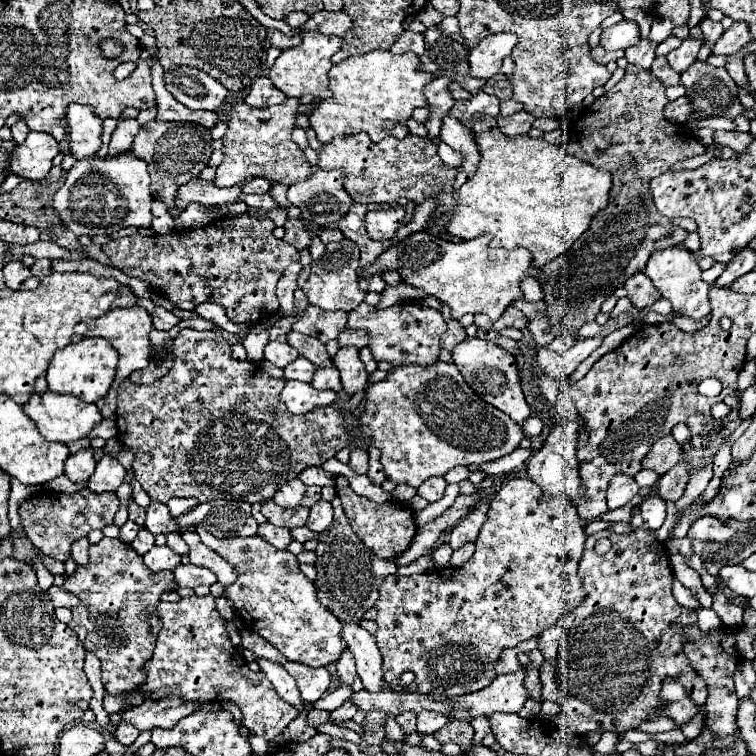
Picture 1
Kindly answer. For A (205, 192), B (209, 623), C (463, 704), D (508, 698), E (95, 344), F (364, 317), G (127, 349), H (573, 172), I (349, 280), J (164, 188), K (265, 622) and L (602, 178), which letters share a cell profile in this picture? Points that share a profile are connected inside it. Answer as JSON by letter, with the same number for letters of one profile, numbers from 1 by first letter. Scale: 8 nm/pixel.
{"A":1,"B":2,"C":3,"D":3,"E":4,"F":5,"G":6,"H":7,"I":8,"J":9,"K":10,"L":7}

